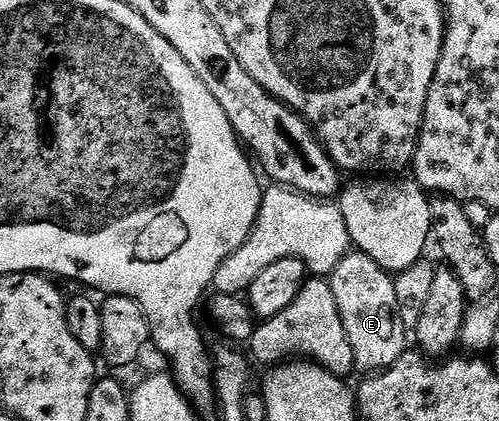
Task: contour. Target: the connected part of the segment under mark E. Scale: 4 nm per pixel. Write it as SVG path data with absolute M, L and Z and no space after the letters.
M348 251L344 257L339 260L337 267L329 275L329 284L333 291L333 299L337 299L337 311L341 311L341 323L345 323L345 335L349 339L349 347L353 347L353 363L356 370L360 374L370 375L376 371L382 371L393 367L393 363L397 363L397 359L402 353L408 352L409 345L407 345L407 337L409 341L409 330L405 327L403 322L403 314L399 308L399 300L397 299L397 291L395 290L395 277L387 273L377 263L373 263L373 259L369 259L369 255L358 251Z

